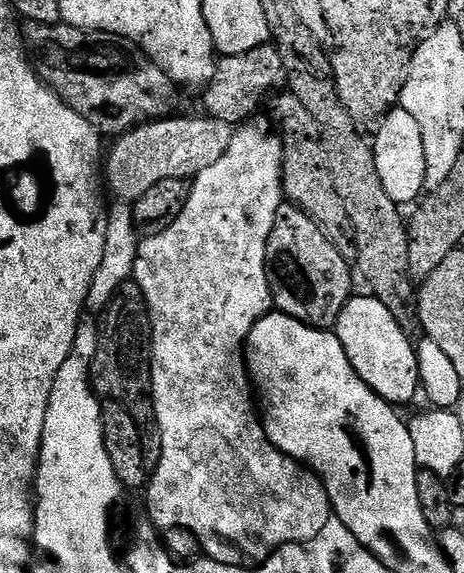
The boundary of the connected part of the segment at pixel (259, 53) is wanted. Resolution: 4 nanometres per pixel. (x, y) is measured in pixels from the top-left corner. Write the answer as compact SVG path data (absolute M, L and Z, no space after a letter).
M270 42L245 54L224 56L216 63L213 78L205 85L207 93L203 96L203 104L207 107L204 108L206 115L232 126L242 125L254 117L251 115L258 110L259 103L268 99L267 91L284 76L281 54Z

